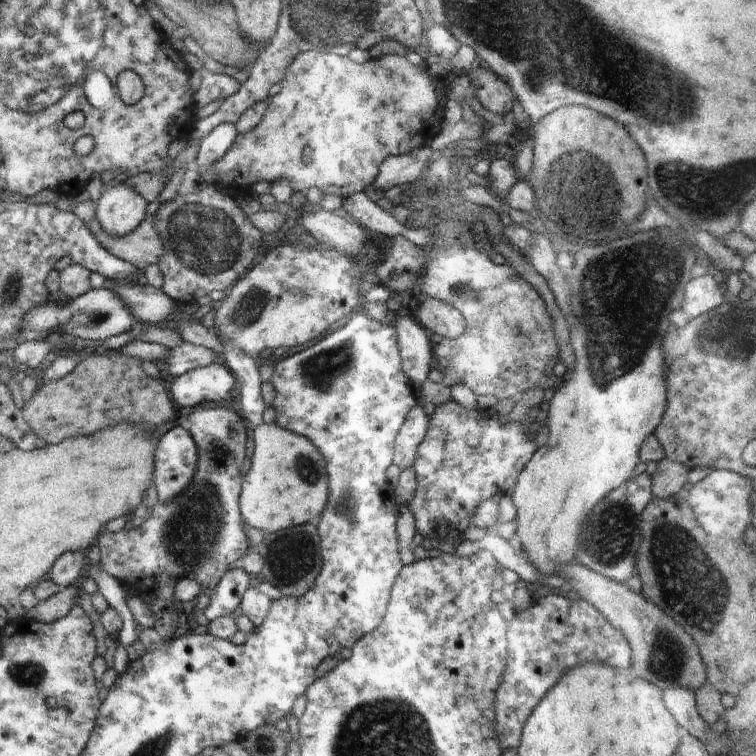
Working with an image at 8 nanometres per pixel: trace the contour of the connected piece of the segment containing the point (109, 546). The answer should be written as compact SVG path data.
M196 408L188 416L190 420L189 433L192 435L198 449L198 464L196 474L188 488L178 494L170 502L158 502L152 508L150 517L140 526L131 530L122 529L113 533L104 530L96 544L100 547L100 568L108 574L116 577L125 586L132 588L132 594L149 600L152 591L157 588L164 577L173 577L175 580L192 578L202 584L202 592L207 597L212 596L214 586L220 582L220 578L226 574L235 561L244 558L246 553L253 549L246 534L246 524L243 521L239 509L239 496L241 493L242 464L246 460L247 428L240 414L228 408Z

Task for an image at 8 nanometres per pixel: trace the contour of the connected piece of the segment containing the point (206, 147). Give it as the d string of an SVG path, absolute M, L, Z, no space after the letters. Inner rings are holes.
M219 124L200 140L195 167L211 169L232 148L237 132L233 124Z

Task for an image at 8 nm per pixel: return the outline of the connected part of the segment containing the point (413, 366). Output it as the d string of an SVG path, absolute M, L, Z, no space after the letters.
M404 312L398 313L395 324L402 370L410 382L417 386L429 378L432 369L432 343L429 333L417 319Z

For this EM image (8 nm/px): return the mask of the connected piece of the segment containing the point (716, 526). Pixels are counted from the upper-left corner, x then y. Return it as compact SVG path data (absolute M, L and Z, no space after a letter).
M712 470L704 480L696 482L690 488L688 504L692 506L700 526L710 536L736 540L736 538L742 538L744 530L748 528L748 524L752 520L750 496L752 496L752 484L748 478L734 474L734 472L728 472L728 470Z

